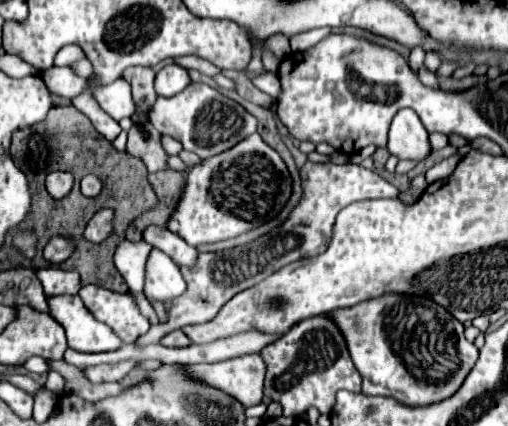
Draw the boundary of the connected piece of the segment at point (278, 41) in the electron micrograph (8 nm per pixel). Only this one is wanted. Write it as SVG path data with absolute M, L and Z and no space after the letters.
M274 34L274 36L270 36L270 38L266 40L264 50L272 50L272 52L282 60L282 58L286 58L286 56L290 54L290 42L288 42L288 38L282 36L282 34Z

